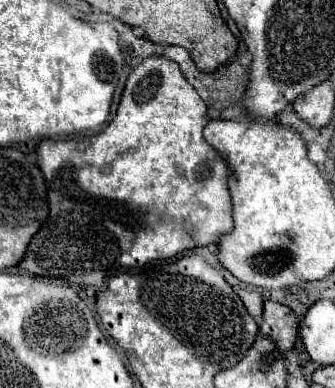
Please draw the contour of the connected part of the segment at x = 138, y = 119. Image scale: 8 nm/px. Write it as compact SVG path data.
M149 57L145 59L139 67L133 69L133 73L127 79L119 109L113 117L113 121L105 127L105 131L91 135L91 137L83 137L83 139L67 139L67 141L53 141L53 139L43 139L37 147L37 167L41 169L43 177L45 177L45 185L47 185L47 201L49 201L49 217L47 221L41 225L41 229L33 235L27 251L25 251L25 259L17 265L17 269L21 269L21 273L31 273L37 277L49 277L49 279L63 279L67 283L75 283L75 285L93 285L93 287L101 287L101 271L89 273L91 269L99 269L101 263L117 263L121 261L119 255L129 253L129 249L139 249L139 267L145 263L145 247L147 247L147 261L157 261L157 259L169 259L175 257L177 253L185 251L185 249L193 249L193 247L203 247L203 245L211 245L219 239L219 235L229 233L233 229L233 219L229 217L229 187L227 187L227 165L225 161L219 157L219 153L215 149L209 147L209 143L203 139L203 127L207 125L207 107L203 103L203 99L199 97L199 93L187 83L187 79L183 77L179 65L175 61L169 61L165 57Z

